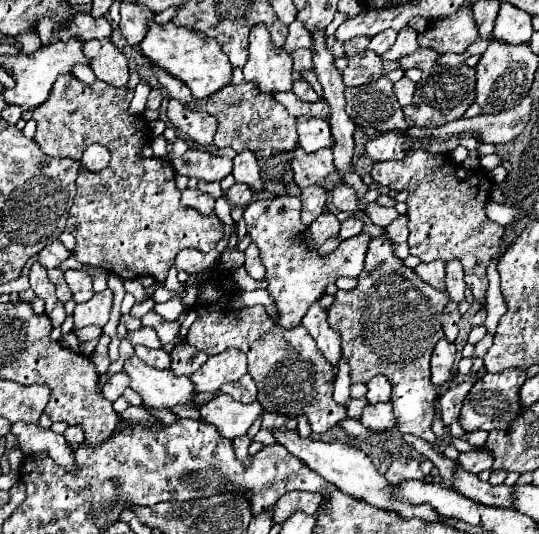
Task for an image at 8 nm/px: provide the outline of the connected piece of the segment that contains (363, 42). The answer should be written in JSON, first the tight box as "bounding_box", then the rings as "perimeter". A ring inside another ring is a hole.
{"bounding_box":[343,37,369,57],"perimeter":[[[353,37],[343,41],[343,49],[345,49],[345,57],[353,57],[355,53],[361,53],[363,49],[367,49],[369,45],[369,37]]]}

